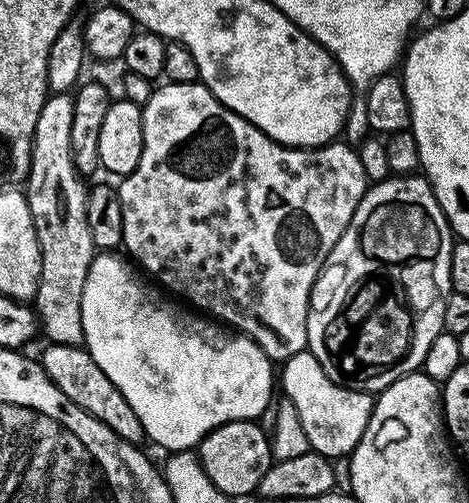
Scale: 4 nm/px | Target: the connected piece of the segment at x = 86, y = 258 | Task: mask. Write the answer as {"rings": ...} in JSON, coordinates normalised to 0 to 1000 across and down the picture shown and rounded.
{"rings":[[[149,183],[139,185],[109,185],[102,191],[100,201],[87,213],[87,229],[79,229],[79,252],[75,254],[75,266],[70,268],[70,276],[66,278],[66,338],[62,340],[62,348],[58,350],[58,358],[53,362],[53,382],[58,388],[58,402],[62,404],[62,419],[70,427],[70,451],[79,459],[79,483],[87,491],[87,555],[83,557],[83,569],[79,571],[79,579],[75,581],[70,592],[70,612],[77,622],[83,624],[83,644],[87,648],[90,668],[100,668],[98,674],[107,684],[113,686],[177,686],[177,652],[173,650],[173,579],[181,571],[181,547],[190,547],[190,531],[194,529],[194,517],[203,513],[203,505],[207,501],[203,493],[203,485],[198,483],[198,467],[190,467],[190,435],[181,435],[181,412],[186,410],[186,378],[188,370],[183,366],[177,368],[179,354],[164,340],[164,332],[160,330],[160,318],[156,316],[156,308],[151,306],[151,278],[147,276],[147,260],[156,252],[156,191]]]}

